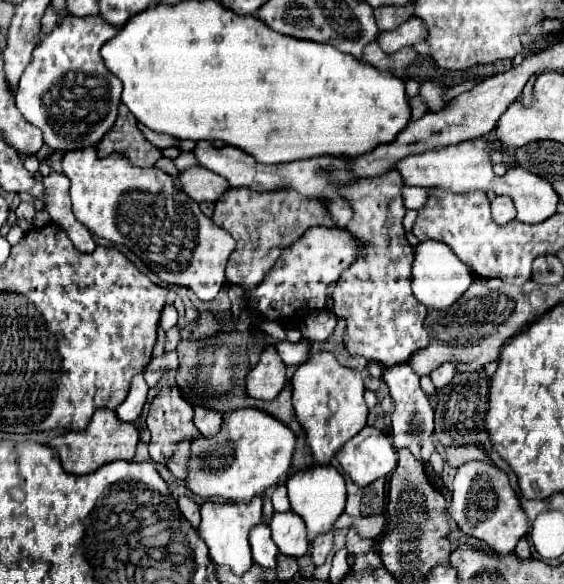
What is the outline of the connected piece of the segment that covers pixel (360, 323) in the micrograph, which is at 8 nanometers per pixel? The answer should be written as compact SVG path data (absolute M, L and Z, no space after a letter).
M388 170L376 178L358 178L354 186L342 190L354 206L354 218L346 230L366 242L368 252L358 256L356 264L344 270L336 282L334 314L346 318L344 344L348 352L376 360L382 366L406 362L416 350L428 346L428 334L422 326L426 306L422 306L412 292L414 250L402 228L402 218L406 216L402 188L404 178L400 172Z

